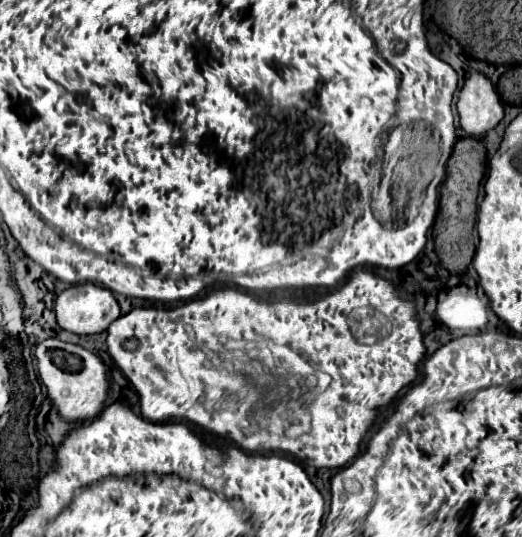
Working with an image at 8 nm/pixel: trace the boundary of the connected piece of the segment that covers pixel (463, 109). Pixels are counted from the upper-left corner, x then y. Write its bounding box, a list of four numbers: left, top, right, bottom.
[456,73,504,135]

